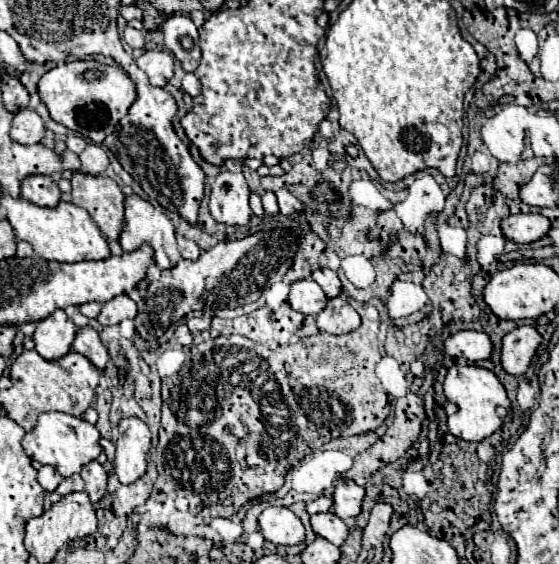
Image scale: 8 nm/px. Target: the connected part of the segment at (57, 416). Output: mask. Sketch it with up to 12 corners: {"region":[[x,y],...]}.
{"region":[[42,413],[22,437],[30,459],[62,477],[102,453],[98,429],[68,413]]}

